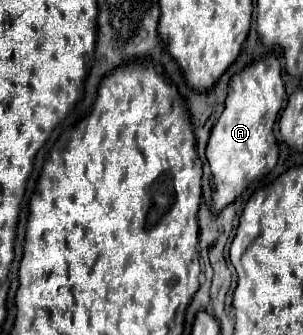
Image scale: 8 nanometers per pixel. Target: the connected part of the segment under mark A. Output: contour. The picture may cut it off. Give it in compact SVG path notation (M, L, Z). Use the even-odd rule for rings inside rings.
M267 56L259 62L253 62L231 78L225 110L215 122L207 144L207 160L215 186L211 204L213 216L219 214L225 206L233 204L253 180L275 168L279 146L273 136L273 124L277 120L277 112L281 110L283 96L285 86L281 80L281 64L277 56Z

